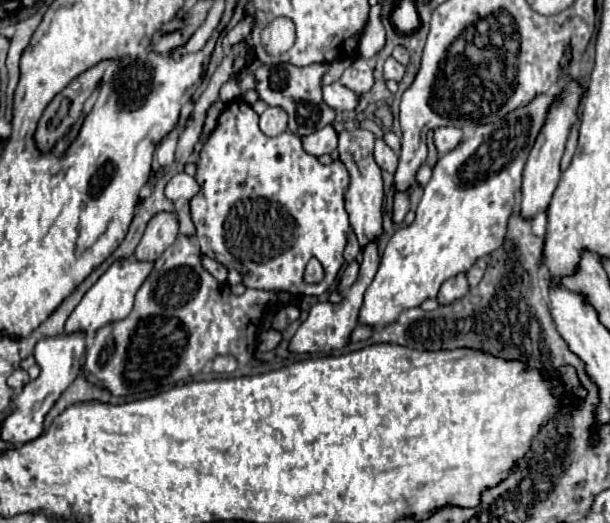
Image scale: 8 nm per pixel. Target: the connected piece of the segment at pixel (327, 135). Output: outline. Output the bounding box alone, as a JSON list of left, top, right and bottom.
[302,125,338,157]

